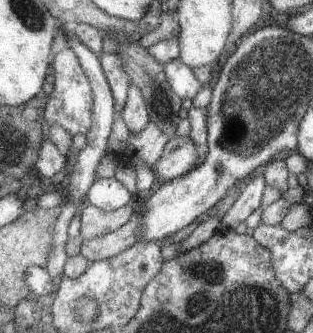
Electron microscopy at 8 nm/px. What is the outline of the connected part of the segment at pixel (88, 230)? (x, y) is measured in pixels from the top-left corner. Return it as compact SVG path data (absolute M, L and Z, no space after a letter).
M85 204L81 208L81 238L93 240L93 238L103 238L111 232L117 232L123 226L127 226L127 222L131 222L135 212L137 208L133 208L133 204L119 208L115 212L107 212L97 206Z

